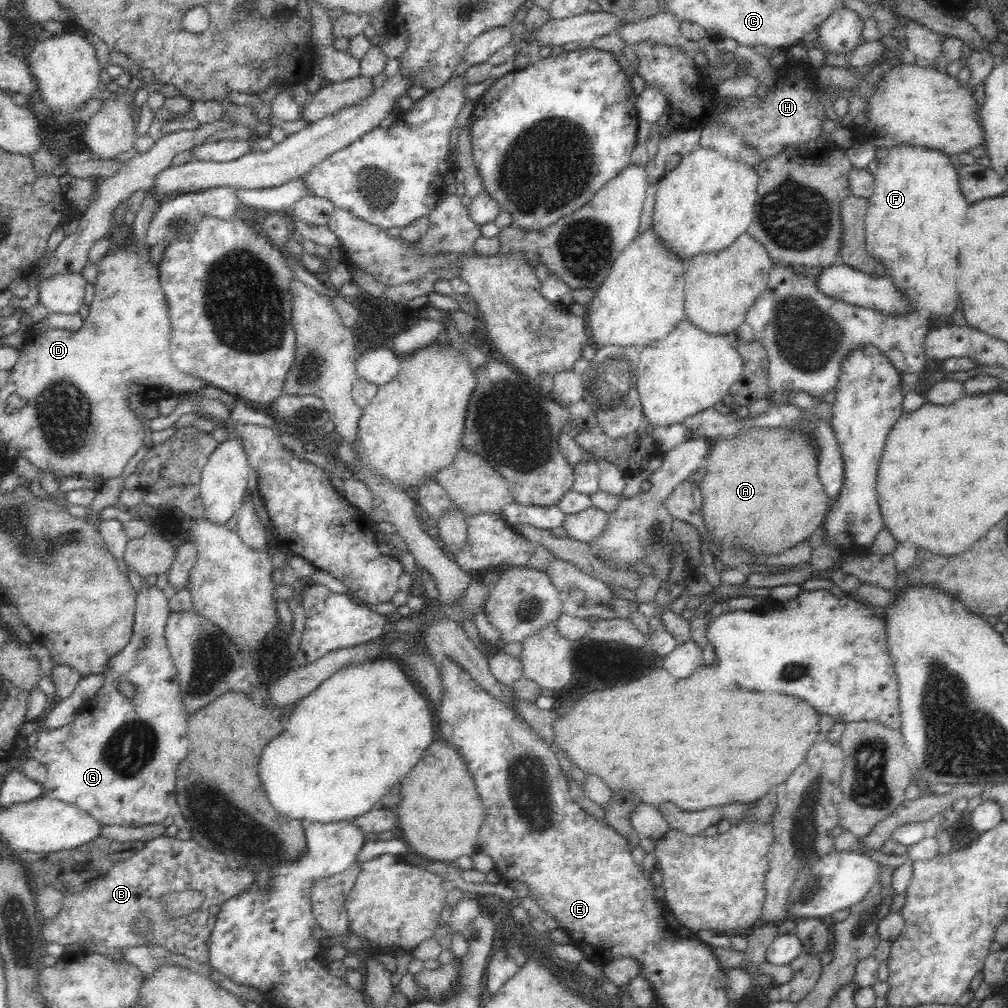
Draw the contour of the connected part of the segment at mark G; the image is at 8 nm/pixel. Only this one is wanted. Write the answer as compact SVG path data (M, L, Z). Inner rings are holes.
M153 584L148 587L142 586L139 594L136 595L134 622L130 640L128 640L126 646L124 646L118 654L110 657L107 666L104 667L104 684L102 688L98 690L92 698L82 703L72 722L58 728L48 728L45 725L39 724L37 730L38 739L35 744L27 748L30 756L38 760L38 762L47 769L48 778L47 781L42 784L44 796L80 808L83 812L88 813L91 818L94 818L96 823L100 823L101 825L118 824L118 826L137 827L147 824L160 824L176 810L177 801L174 796L174 790L177 778L177 767L179 763L183 762L184 758L187 758L190 752L190 740L187 736L187 717L189 713L185 708L177 670L171 659L171 654L165 639L164 628L170 613L169 599L164 596L160 588ZM124 681L128 681L130 685L134 685L134 696L122 694L121 684Z

